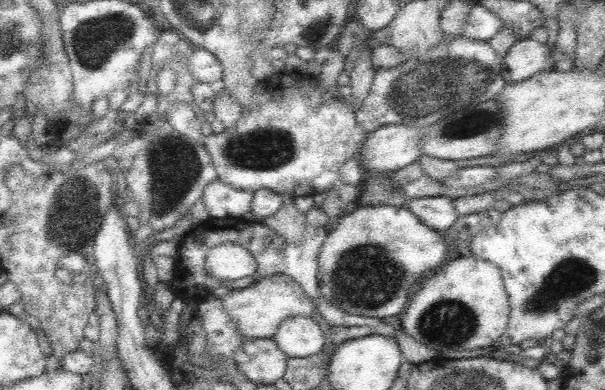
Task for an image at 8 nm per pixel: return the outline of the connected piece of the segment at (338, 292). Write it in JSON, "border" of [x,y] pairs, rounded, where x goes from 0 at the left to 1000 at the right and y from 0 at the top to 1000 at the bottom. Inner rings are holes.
{"border":[[[668,528],[588,531],[582,544],[567,546],[542,582],[539,610],[527,636],[524,721],[531,762],[580,810],[607,808],[633,818],[660,808],[673,782],[676,746],[696,721],[699,700],[707,705],[732,677],[729,664],[736,659],[736,618],[739,608],[729,608],[726,592],[699,577]]]}

